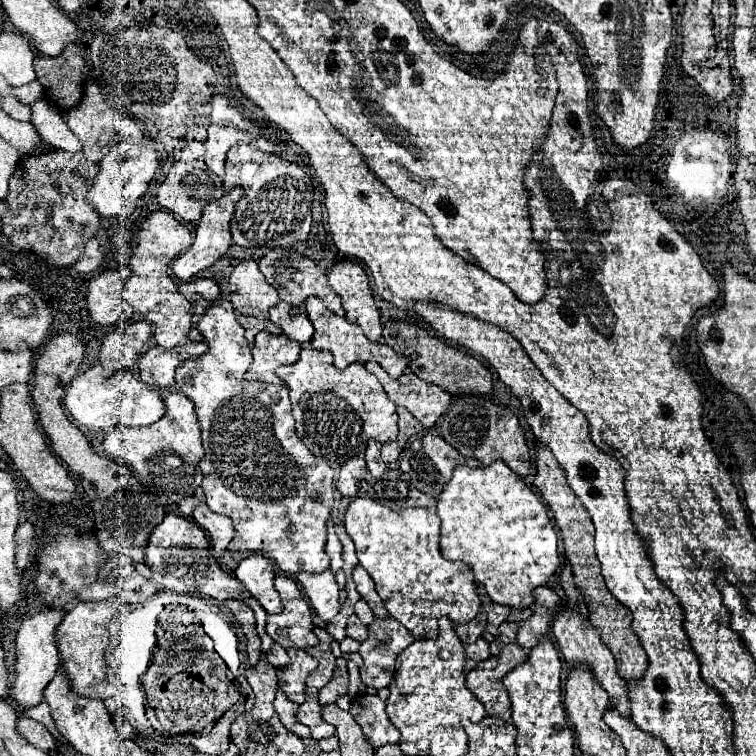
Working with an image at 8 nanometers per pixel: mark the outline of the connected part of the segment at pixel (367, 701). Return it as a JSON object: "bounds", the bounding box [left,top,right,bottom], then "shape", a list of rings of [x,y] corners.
{"bounds":[349,693,399,747],"shape":[[[369,693],[359,695],[353,701],[353,707],[349,713],[361,725],[361,729],[365,731],[365,735],[373,747],[381,747],[381,745],[399,741],[397,727],[389,721],[389,717],[385,713],[385,701],[379,699],[377,695],[369,695]]]}

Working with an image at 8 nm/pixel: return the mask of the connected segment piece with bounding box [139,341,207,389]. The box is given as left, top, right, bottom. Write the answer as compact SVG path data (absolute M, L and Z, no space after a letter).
M189 341L183 347L175 347L171 351L163 351L159 347L149 349L139 363L141 381L151 387L171 387L175 383L175 369L189 357L199 357L207 351L205 343Z

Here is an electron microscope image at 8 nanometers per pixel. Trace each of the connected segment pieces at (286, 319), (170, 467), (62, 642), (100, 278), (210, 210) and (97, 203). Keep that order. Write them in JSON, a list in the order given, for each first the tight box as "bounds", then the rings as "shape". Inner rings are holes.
[{"bounds":[271,303,313,343],"shape":[[[279,303],[271,309],[271,323],[283,329],[283,333],[295,341],[309,343],[313,339],[313,325],[305,313],[305,307],[293,307],[289,303]]]},{"bounds":[103,393,203,503],"shape":[[[169,393],[165,397],[165,405],[165,415],[149,427],[115,427],[105,437],[103,449],[109,457],[131,465],[143,483],[157,485],[171,501],[179,503],[181,499],[191,497],[203,481],[203,473],[199,471],[199,461],[203,459],[201,425],[197,421],[193,403],[183,393]]]},{"bounds":[55,599,119,699],"shape":[[[113,599],[97,601],[97,603],[79,603],[65,615],[65,619],[55,629],[55,643],[59,649],[61,665],[71,683],[71,691],[77,693],[79,697],[107,699],[113,695],[113,685],[107,681],[105,647],[109,643],[107,623],[111,623],[117,611],[119,611],[119,603]]]},{"bounds":[87,269,139,325],"shape":[[[113,269],[113,271],[103,271],[99,273],[87,289],[87,309],[91,317],[99,325],[117,325],[117,323],[127,323],[139,317],[131,305],[123,301],[123,289],[125,281],[129,281],[129,269]]]},{"bounds":[173,187,241,281],"shape":[[[235,187],[231,193],[223,195],[221,199],[205,205],[203,209],[203,217],[195,229],[195,241],[193,245],[187,249],[187,253],[183,253],[173,265],[173,273],[175,277],[179,277],[181,281],[189,281],[193,275],[197,275],[199,271],[211,267],[231,245],[231,233],[229,233],[229,223],[231,223],[231,217],[233,217],[233,211],[235,211],[235,203],[241,199],[241,187]]]},{"bounds":[87,143,157,217],"shape":[[[117,143],[109,155],[99,163],[99,173],[87,193],[89,205],[95,207],[99,215],[105,217],[105,213],[117,213],[117,217],[129,217],[137,205],[137,199],[145,193],[143,179],[153,179],[157,171],[157,153],[147,145],[129,145],[129,143]]]}]

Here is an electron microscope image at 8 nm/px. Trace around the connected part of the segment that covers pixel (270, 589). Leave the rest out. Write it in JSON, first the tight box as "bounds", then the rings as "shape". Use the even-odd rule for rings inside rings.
{"bounds":[235,553,283,613],"shape":[[[253,553],[253,555],[245,557],[235,571],[235,577],[265,607],[267,613],[281,613],[281,609],[283,609],[279,593],[273,585],[275,571],[277,571],[275,565],[261,553]]]}

